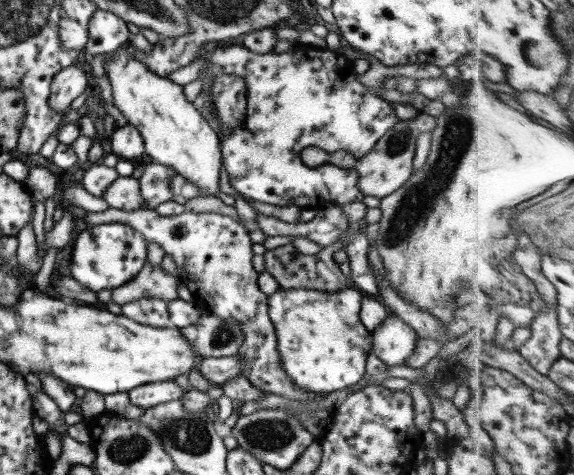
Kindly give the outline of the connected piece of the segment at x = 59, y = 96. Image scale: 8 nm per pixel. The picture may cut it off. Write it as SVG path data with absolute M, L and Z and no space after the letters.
M77 59L53 75L47 105L53 111L63 112L65 107L69 107L69 104L88 87L90 83L86 74L86 64Z

